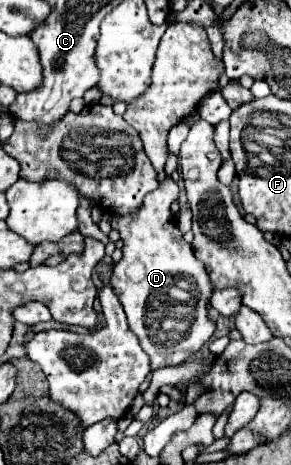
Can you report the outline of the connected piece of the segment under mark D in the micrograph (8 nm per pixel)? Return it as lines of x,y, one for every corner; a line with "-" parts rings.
166,176
164,182
150,194
146,194
142,206
134,214
116,216
110,210
100,210
104,216
110,218
110,226
120,232
120,238
124,242
122,246
122,260
114,264
112,274
112,288
118,296
120,304
124,306
128,326
138,336
142,350
150,356
152,368
164,368
164,366
176,366
186,362
192,354
196,354
214,334
216,322
208,316
208,302
212,296
210,290
210,276
206,274
206,268
198,258
194,258
194,250
188,242
184,242
180,228
176,226
176,218
170,212
170,204
178,200
178,184

